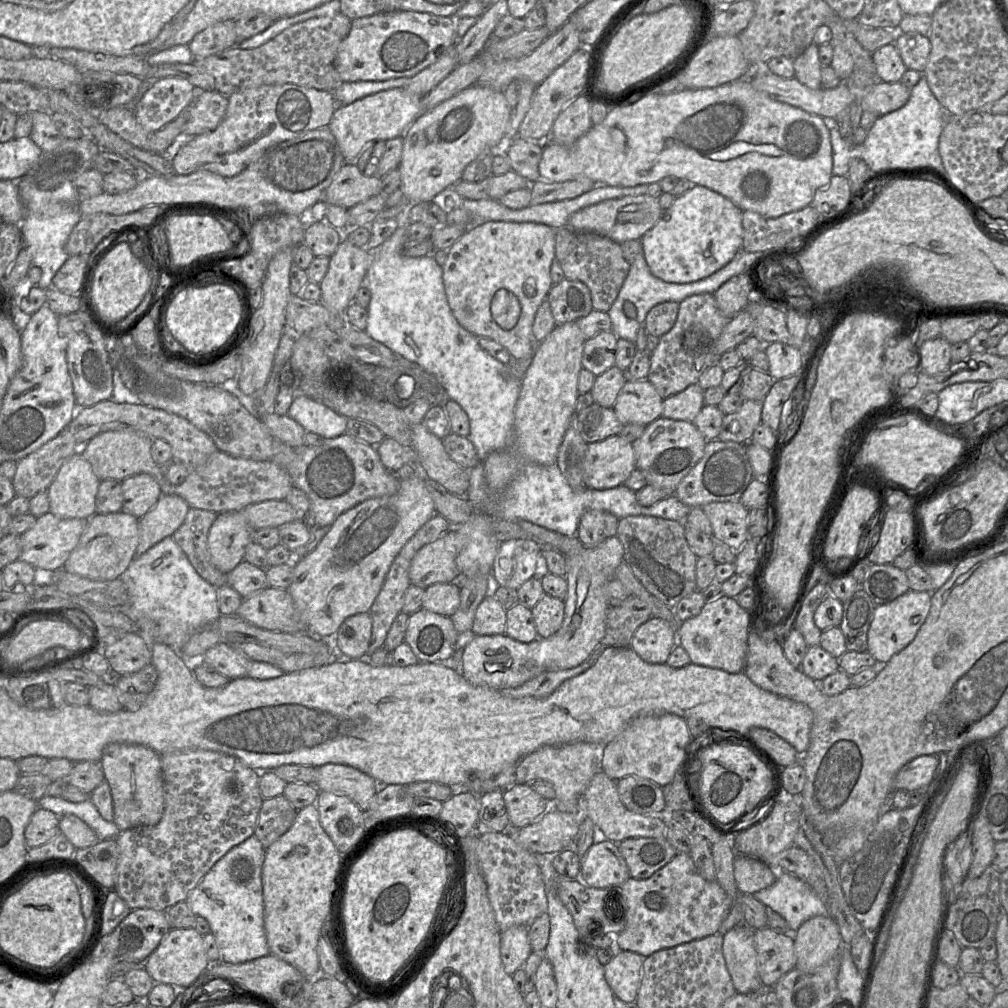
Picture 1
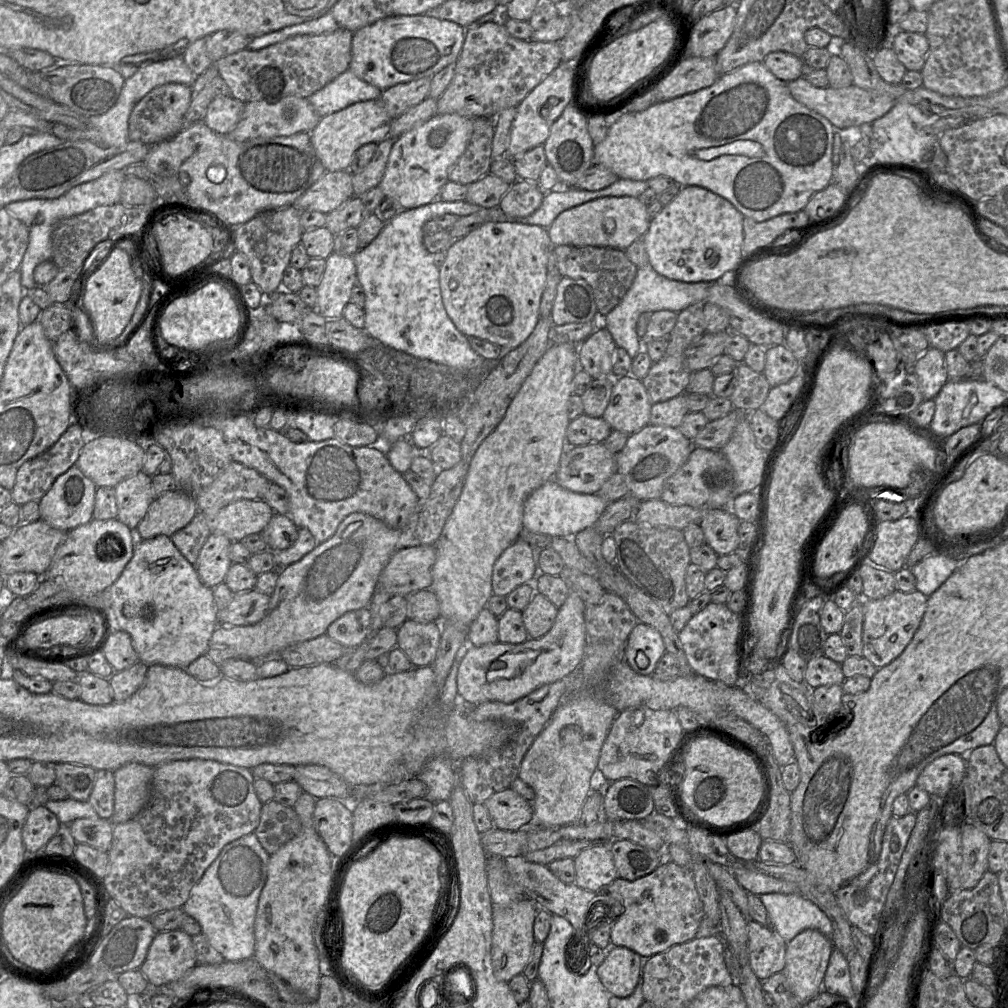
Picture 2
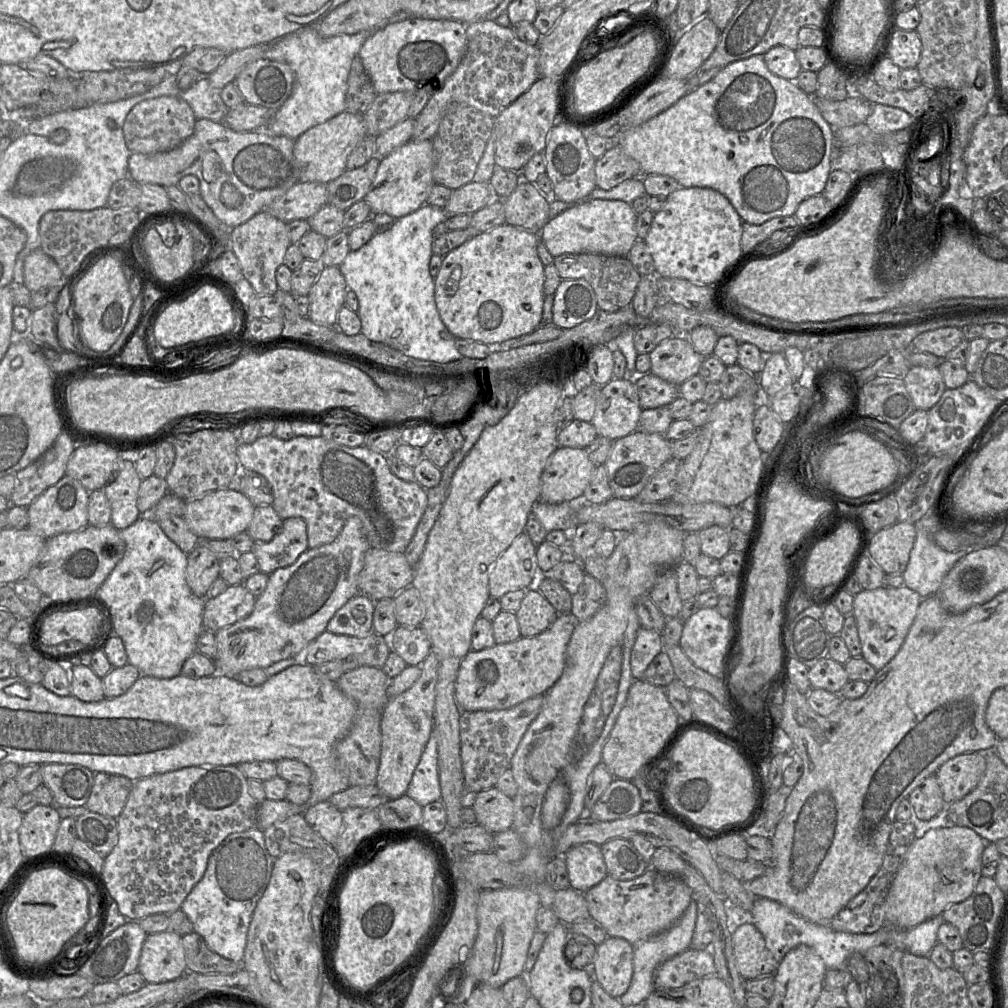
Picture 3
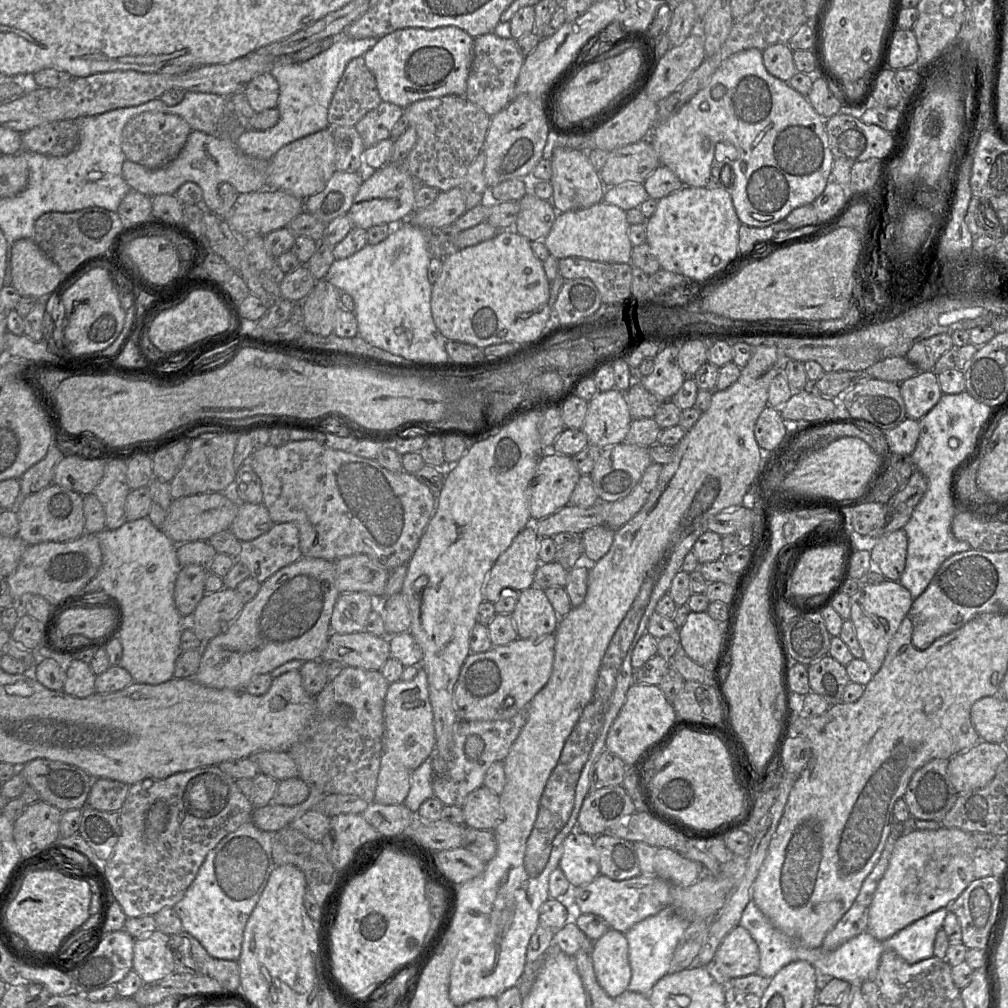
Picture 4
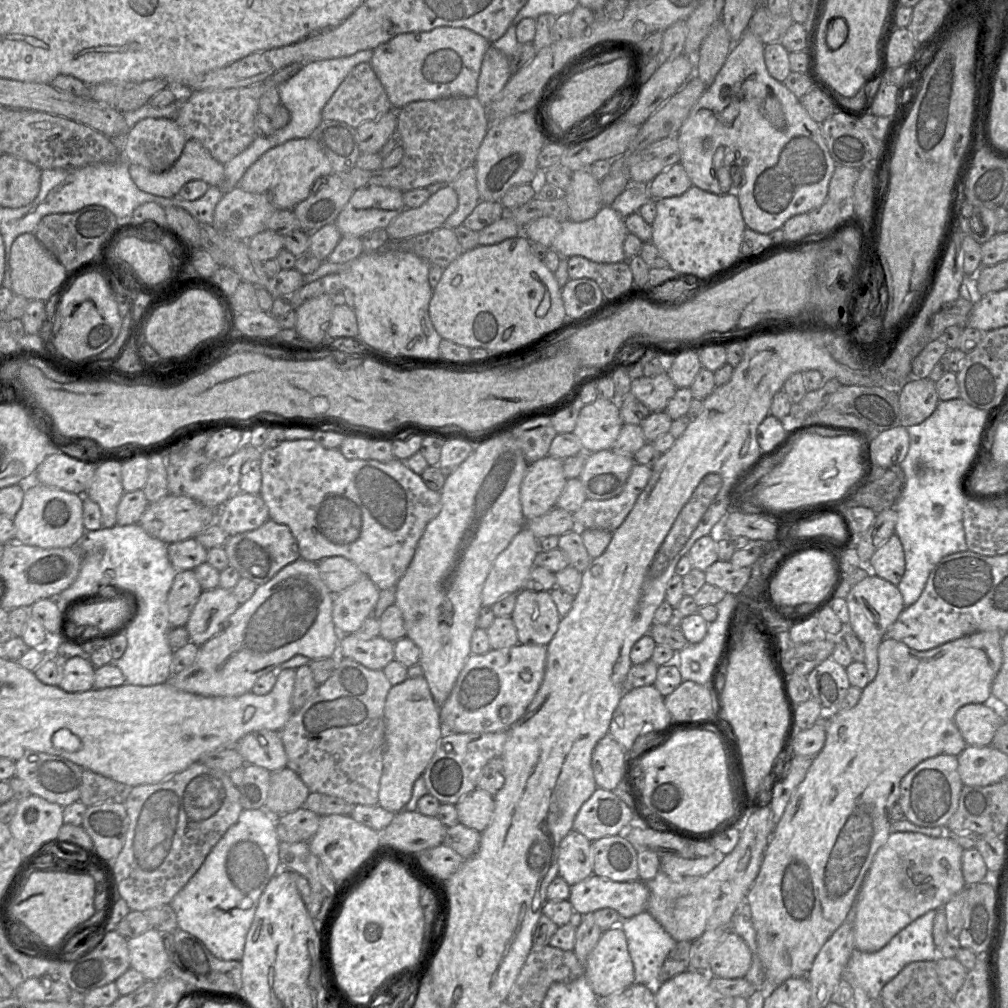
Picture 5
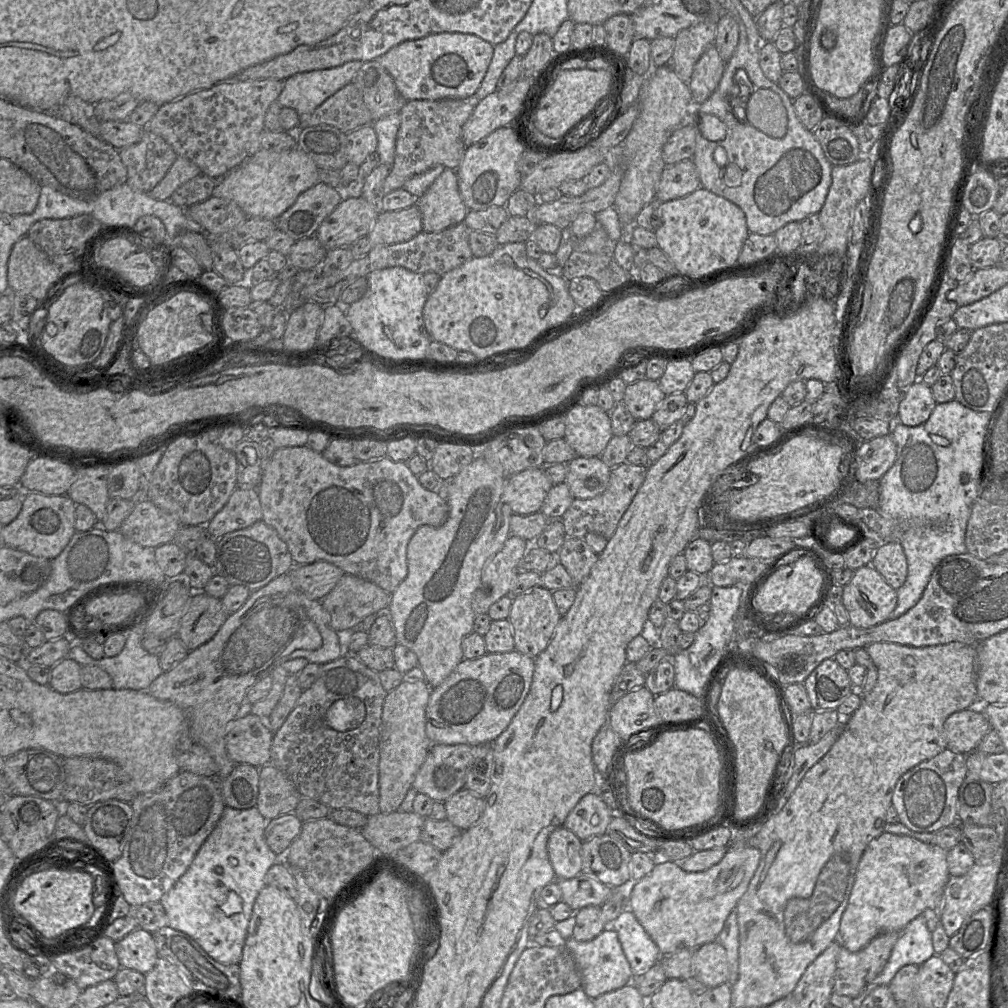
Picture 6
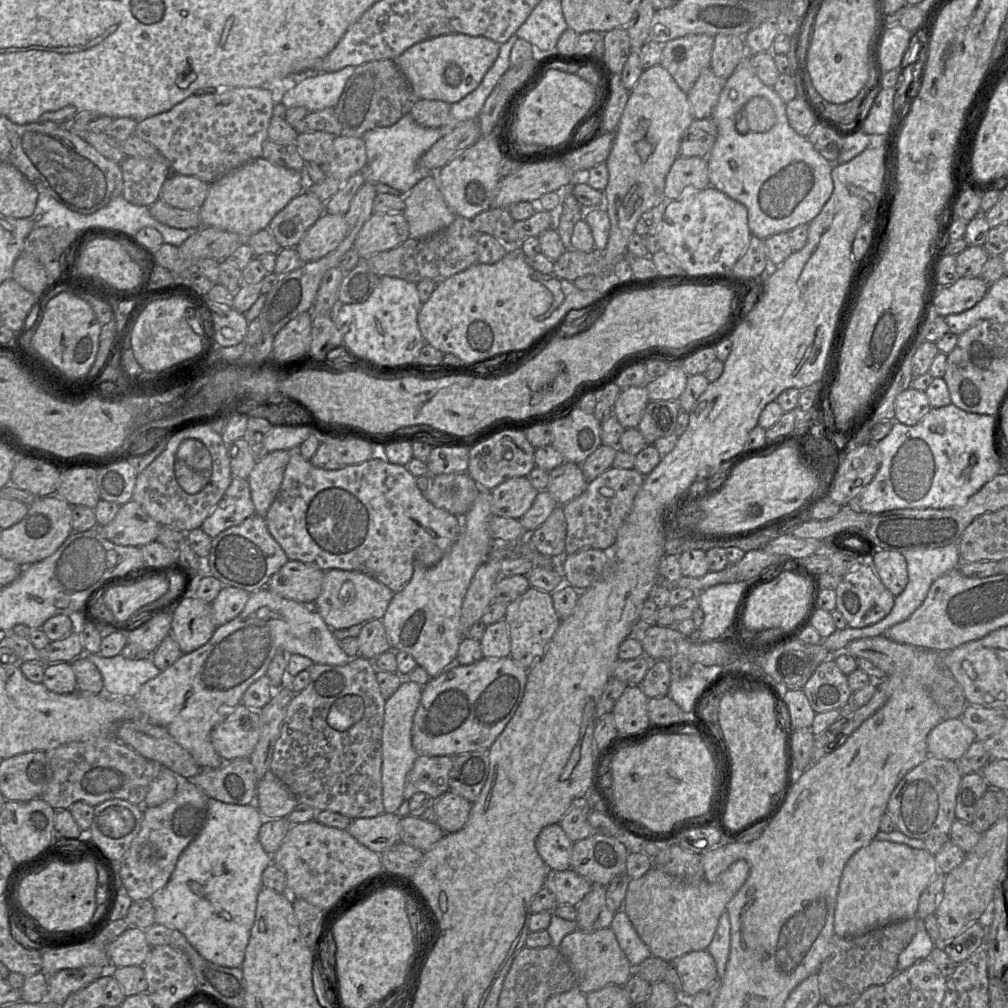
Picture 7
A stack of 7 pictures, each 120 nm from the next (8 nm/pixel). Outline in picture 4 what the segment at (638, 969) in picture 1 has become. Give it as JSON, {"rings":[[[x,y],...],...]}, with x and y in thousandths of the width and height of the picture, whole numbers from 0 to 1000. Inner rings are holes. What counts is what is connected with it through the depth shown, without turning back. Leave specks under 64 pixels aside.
{"rings":[[[604,922],[588,935],[587,955],[592,973],[606,990],[622,982],[626,972],[624,940],[620,926]]]}

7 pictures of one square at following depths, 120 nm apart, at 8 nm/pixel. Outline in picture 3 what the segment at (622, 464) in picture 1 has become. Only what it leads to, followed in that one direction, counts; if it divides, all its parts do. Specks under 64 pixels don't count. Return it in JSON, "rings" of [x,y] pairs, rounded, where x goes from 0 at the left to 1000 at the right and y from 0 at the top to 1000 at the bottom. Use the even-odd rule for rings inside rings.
{"rings":[[[555,442],[538,468],[536,496],[557,499],[578,494],[590,464],[580,444]]]}

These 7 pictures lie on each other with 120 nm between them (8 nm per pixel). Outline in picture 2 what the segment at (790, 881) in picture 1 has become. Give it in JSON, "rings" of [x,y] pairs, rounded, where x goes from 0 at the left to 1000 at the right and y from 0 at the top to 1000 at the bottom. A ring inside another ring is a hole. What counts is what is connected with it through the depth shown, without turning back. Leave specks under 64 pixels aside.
{"rings":[[[795,886],[753,888],[762,904],[764,920],[783,935],[799,922],[810,922],[824,931],[826,920],[819,906]]]}

